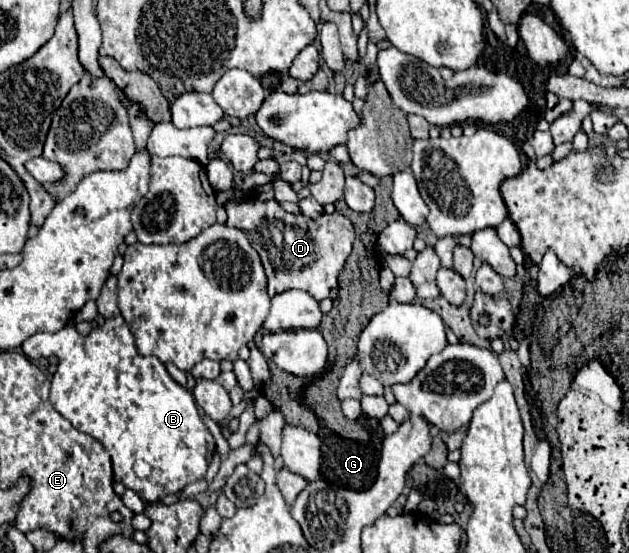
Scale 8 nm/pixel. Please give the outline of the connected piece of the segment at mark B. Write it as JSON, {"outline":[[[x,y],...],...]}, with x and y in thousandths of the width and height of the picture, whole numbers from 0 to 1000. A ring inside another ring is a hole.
{"outline":[[[192,568],[183,575],[170,575],[141,608],[129,608],[116,590],[103,590],[87,604],[56,604],[37,618],[35,635],[48,649],[65,644],[94,647],[78,712],[84,738],[97,752],[103,752],[122,778],[148,788],[164,803],[164,810],[176,825],[183,868],[192,868],[202,882],[215,886],[231,908],[250,908],[266,893],[281,893],[297,875],[326,864],[329,843],[339,832],[342,796],[316,752],[307,712],[269,680],[262,658],[253,655],[253,647],[224,644],[215,633],[215,608],[208,604]],[[216,839],[237,839],[237,861],[221,864],[216,854],[223,844]]]}

